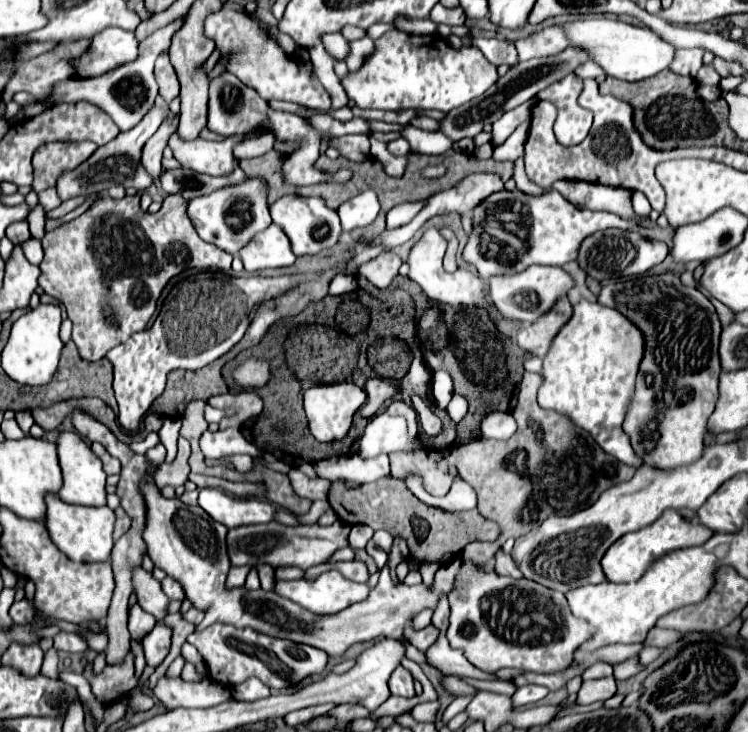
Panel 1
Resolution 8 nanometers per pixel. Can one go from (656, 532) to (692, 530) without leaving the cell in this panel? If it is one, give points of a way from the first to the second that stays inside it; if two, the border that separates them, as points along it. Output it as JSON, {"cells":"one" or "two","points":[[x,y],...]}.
{"cells":"one","points":[[668,532]]}

